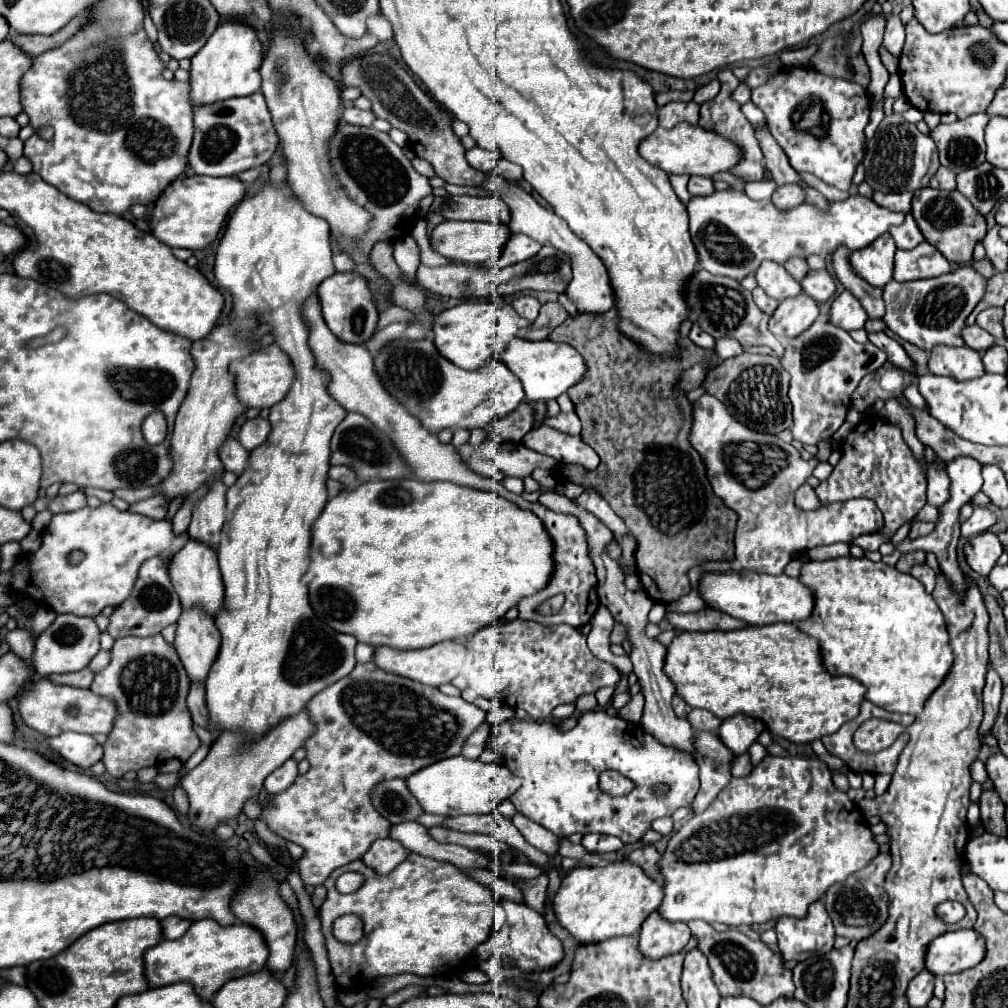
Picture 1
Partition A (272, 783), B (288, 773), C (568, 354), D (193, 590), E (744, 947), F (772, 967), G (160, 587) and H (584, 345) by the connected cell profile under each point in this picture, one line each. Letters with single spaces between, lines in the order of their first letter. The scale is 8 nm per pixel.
A B
C
D
E F
G
H

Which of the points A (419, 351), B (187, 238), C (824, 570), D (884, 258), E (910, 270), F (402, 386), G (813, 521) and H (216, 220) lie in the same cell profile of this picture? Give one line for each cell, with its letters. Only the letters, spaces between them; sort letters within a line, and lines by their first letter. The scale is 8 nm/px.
A F
B H
C
D
E
G

